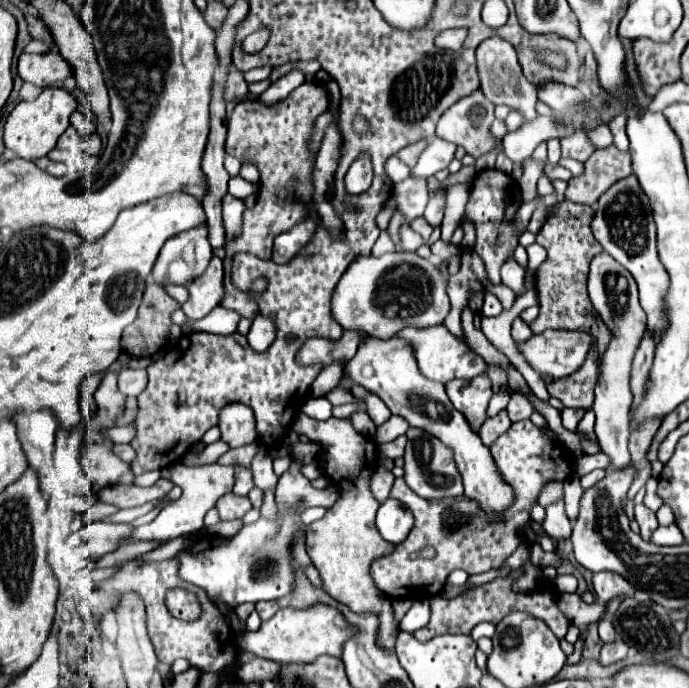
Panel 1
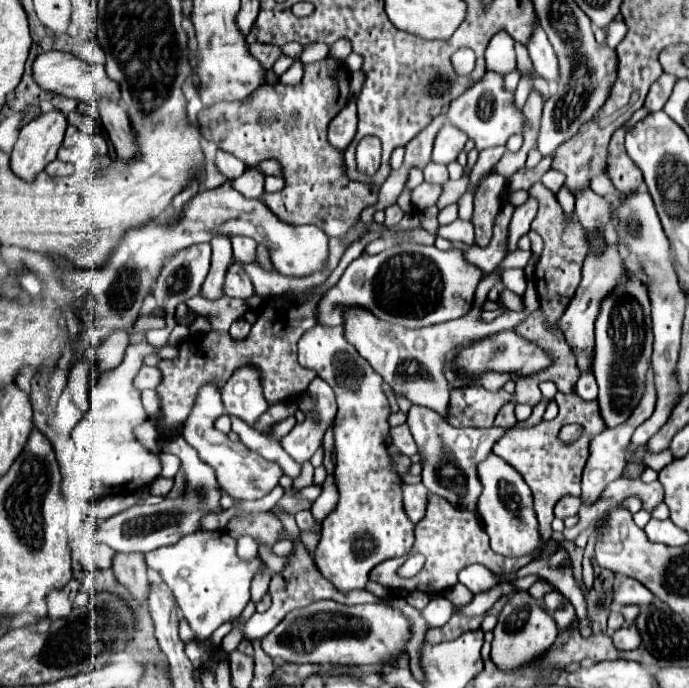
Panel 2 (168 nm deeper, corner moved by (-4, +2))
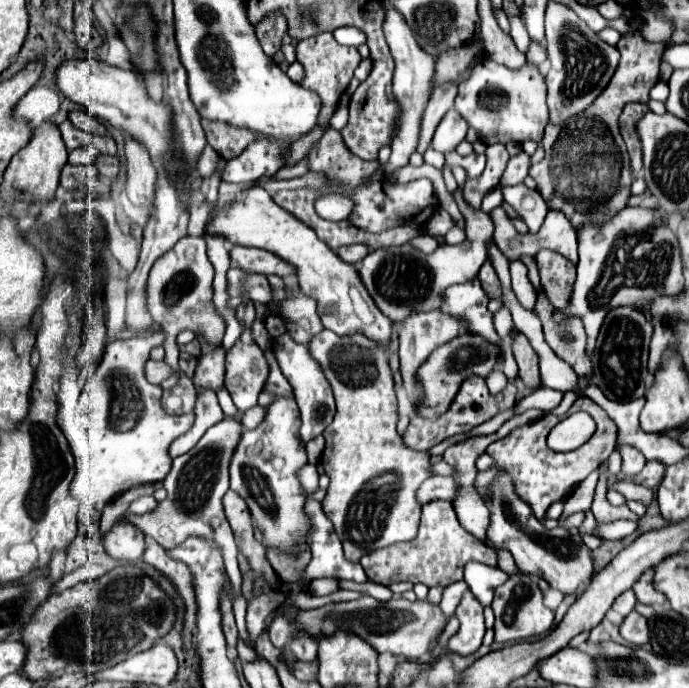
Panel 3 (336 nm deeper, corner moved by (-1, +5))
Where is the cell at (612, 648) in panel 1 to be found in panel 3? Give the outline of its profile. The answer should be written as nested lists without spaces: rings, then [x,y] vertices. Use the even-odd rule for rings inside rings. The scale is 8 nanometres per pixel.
[[[630,612],[622,626],[620,626],[620,634],[626,642],[630,644],[636,644],[636,646],[642,646],[648,642],[648,626],[646,626],[646,618],[640,616],[638,612]]]

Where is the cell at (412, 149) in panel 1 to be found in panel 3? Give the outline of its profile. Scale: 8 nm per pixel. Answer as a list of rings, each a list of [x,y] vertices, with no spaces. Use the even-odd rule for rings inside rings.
[[[446,84],[446,86],[438,86],[432,90],[432,96],[428,100],[428,106],[422,114],[422,126],[420,126],[420,140],[418,140],[418,152],[424,154],[426,148],[430,146],[432,134],[436,130],[436,126],[440,124],[440,120],[444,118],[444,114],[452,108],[456,98],[456,86],[454,84]]]

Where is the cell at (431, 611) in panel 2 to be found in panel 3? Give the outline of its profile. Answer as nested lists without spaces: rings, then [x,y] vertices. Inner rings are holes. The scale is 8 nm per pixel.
[[[460,580],[460,582],[454,582],[450,584],[446,590],[444,590],[444,596],[442,596],[442,602],[440,602],[440,610],[446,618],[450,618],[454,612],[456,612],[456,606],[458,606],[458,598],[462,598],[462,590],[468,590],[466,582]]]

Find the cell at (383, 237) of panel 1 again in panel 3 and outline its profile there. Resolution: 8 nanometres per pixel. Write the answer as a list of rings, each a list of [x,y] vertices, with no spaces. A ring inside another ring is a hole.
[[[352,244],[352,246],[342,246],[338,248],[338,256],[350,264],[360,262],[366,254],[370,252],[370,248],[366,244]]]

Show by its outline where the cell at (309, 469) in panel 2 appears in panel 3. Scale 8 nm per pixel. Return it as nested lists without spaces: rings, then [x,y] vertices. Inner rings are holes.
[[[323,435],[317,436],[306,443],[305,449],[307,452],[308,462],[317,465],[321,460],[322,452],[325,448],[325,438]]]

